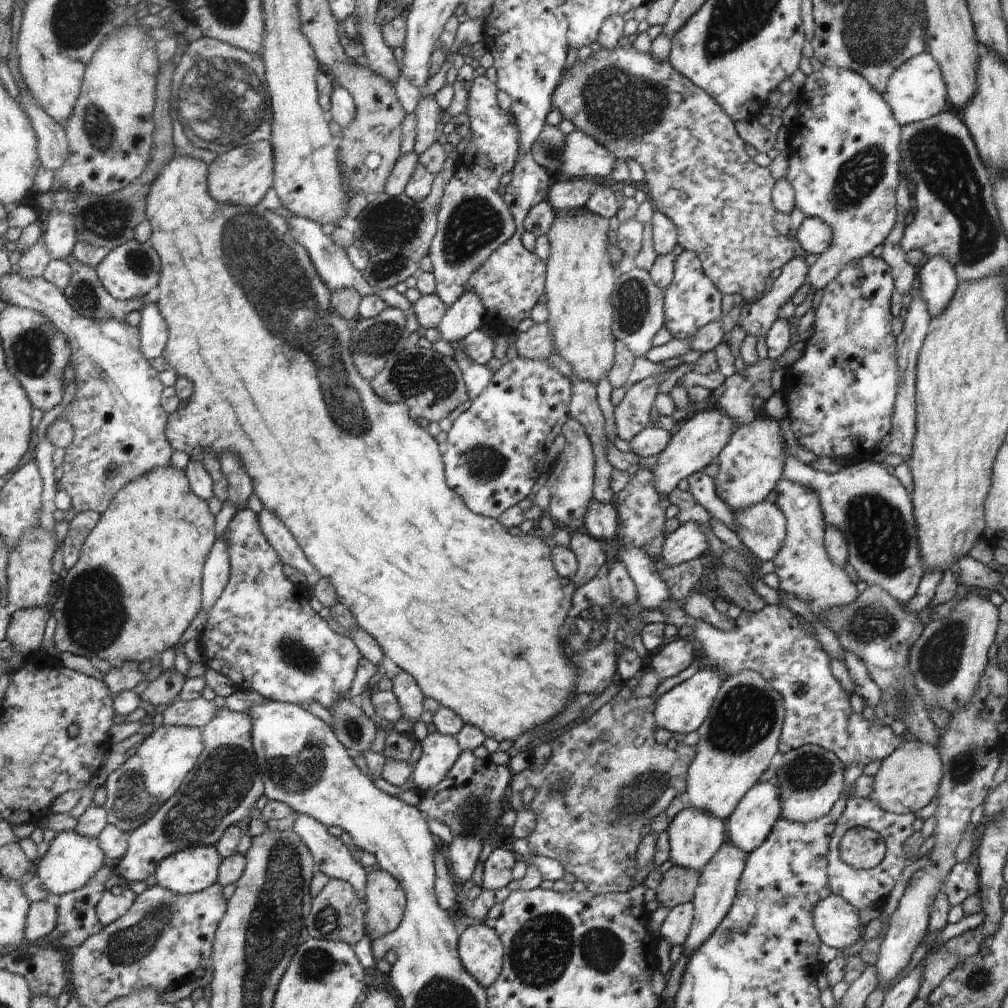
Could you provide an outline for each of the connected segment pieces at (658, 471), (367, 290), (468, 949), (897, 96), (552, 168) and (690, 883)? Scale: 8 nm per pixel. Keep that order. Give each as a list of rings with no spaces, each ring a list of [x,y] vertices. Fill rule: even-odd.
[[[712,407],[693,414],[683,427],[673,436],[672,444],[660,456],[656,467],[652,469],[656,478],[658,491],[666,496],[672,496],[678,490],[682,480],[694,476],[694,473],[703,471],[721,455],[722,450],[729,445],[730,436],[735,432],[737,424],[729,415],[719,408]]]
[[[297,215],[289,220],[290,226],[292,226],[292,230],[294,230],[294,234],[297,235],[298,242],[302,242],[302,244],[306,246],[306,249],[310,250],[310,256],[312,256],[314,264],[318,266],[318,273],[322,274],[322,278],[326,280],[327,286],[330,286],[334,291],[342,290],[342,288],[354,288],[362,294],[362,297],[371,295],[380,296],[384,302],[387,302],[389,307],[402,308],[402,310],[406,312],[406,316],[408,316],[409,319],[410,332],[420,330],[421,323],[418,320],[418,316],[416,316],[414,304],[412,304],[404,294],[400,294],[400,292],[398,292],[398,290],[394,290],[394,288],[374,288],[367,272],[360,271],[356,268],[354,262],[350,259],[347,249],[344,249],[332,240],[331,234],[328,234],[328,232],[324,230],[324,225]]]
[[[489,923],[476,924],[461,933],[461,958],[470,972],[486,988],[492,988],[505,966],[505,943]]]
[[[929,54],[914,56],[894,70],[886,84],[883,100],[890,106],[898,124],[908,125],[942,113],[947,103],[947,90],[936,60]]]
[[[546,126],[540,140],[534,148],[534,156],[538,164],[542,164],[552,175],[558,175],[562,164],[562,154],[566,152],[568,134],[560,130],[559,126]]]
[[[674,865],[666,874],[663,884],[657,891],[658,906],[671,910],[685,903],[691,903],[696,897],[700,885],[700,873],[682,866]]]

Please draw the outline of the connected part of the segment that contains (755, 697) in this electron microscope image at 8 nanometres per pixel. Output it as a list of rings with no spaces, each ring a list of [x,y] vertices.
[[[744,670],[729,676],[726,686],[722,686],[722,694],[717,696],[710,718],[697,730],[700,742],[695,746],[697,757],[690,768],[685,804],[724,821],[734,814],[734,808],[769,769],[772,758],[779,752],[785,712],[782,696],[757,671]]]

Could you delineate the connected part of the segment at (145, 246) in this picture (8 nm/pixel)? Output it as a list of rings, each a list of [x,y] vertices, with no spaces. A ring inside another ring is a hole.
[[[138,240],[131,241],[112,251],[97,267],[102,283],[108,291],[119,300],[144,299],[154,292],[154,288],[160,286],[162,282],[162,258],[158,250],[150,243],[140,243]]]

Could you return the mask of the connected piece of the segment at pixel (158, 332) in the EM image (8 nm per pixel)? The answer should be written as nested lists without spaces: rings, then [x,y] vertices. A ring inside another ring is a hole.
[[[152,300],[142,310],[142,350],[147,359],[160,358],[166,352],[170,340],[170,326],[158,306],[158,300]]]

